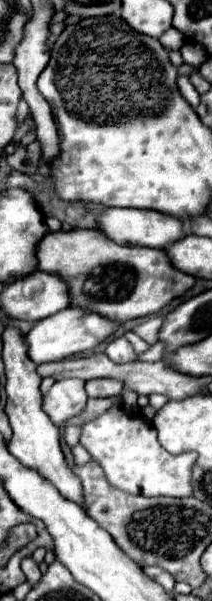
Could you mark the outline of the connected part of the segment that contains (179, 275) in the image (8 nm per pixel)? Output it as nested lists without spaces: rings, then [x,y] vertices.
[[[72,229],[48,233],[38,243],[38,269],[60,273],[70,283],[72,307],[88,309],[120,323],[158,313],[172,299],[182,297],[196,277],[178,271],[164,249],[128,247],[108,241],[98,229]]]

